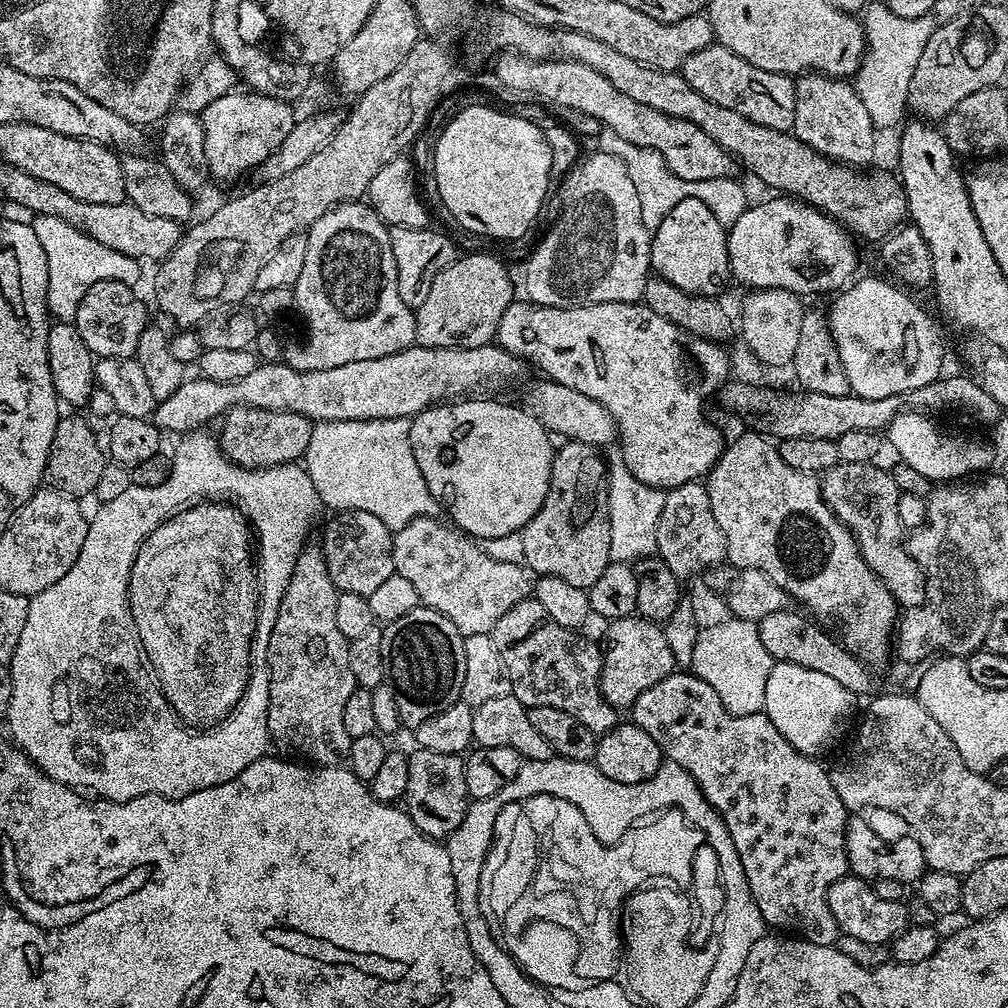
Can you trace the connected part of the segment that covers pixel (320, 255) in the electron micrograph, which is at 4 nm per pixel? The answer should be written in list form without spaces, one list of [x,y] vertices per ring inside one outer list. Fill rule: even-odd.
[[[349,202],[346,204],[337,204],[318,222],[311,224],[306,235],[306,266],[302,266],[302,275],[299,276],[295,291],[295,311],[300,311],[304,315],[304,324],[308,327],[308,337],[304,340],[304,348],[300,348],[292,357],[287,357],[287,364],[294,370],[331,370],[333,366],[346,366],[346,362],[366,362],[370,358],[382,358],[386,354],[398,354],[402,350],[413,347],[416,344],[416,313],[413,309],[402,302],[402,297],[398,295],[398,270],[394,262],[394,250],[390,246],[389,225],[380,219],[379,214],[375,212],[367,203]]]

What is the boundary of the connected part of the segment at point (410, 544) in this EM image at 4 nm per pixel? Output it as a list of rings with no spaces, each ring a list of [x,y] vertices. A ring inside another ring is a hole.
[[[419,516],[412,522],[406,522],[406,526],[402,526],[402,530],[395,532],[392,537],[392,553],[396,575],[408,579],[414,585],[421,605],[438,610],[438,614],[450,618],[450,622],[454,622],[454,626],[458,626],[465,637],[491,633],[498,618],[502,618],[510,606],[518,606],[518,602],[530,596],[529,573],[521,565],[490,558],[490,554],[486,554],[486,550],[467,532],[460,531],[451,523],[443,524],[436,516]]]

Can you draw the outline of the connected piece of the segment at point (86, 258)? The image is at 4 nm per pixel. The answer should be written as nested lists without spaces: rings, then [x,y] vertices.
[[[33,215],[30,223],[34,234],[38,234],[38,242],[42,242],[42,251],[46,253],[46,270],[48,271],[48,311],[56,322],[72,322],[76,319],[78,302],[82,302],[82,294],[94,286],[94,282],[117,280],[123,284],[135,285],[140,276],[141,261],[120,254],[102,242],[96,242],[82,230],[74,230],[70,222],[62,222],[62,218]]]

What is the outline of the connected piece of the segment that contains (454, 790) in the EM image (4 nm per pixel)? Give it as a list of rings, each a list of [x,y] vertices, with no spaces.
[[[416,748],[413,753],[408,756],[410,782],[406,782],[403,803],[408,817],[412,819],[414,826],[418,826],[423,836],[430,836],[440,842],[454,830],[458,830],[458,826],[462,826],[462,818],[470,803],[464,761],[460,756],[434,754],[434,750],[425,748]]]

